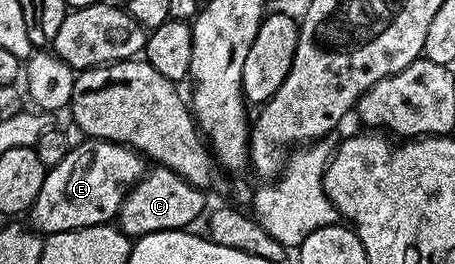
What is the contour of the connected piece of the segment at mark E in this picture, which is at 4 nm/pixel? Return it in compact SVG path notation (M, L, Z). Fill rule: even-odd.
M87 139L80 147L69 149L64 155L54 167L52 165L47 170L40 193L37 194L36 201L28 212L29 226L45 236L111 222L122 207L126 192L142 178L146 171L146 163L142 156L118 143Z

